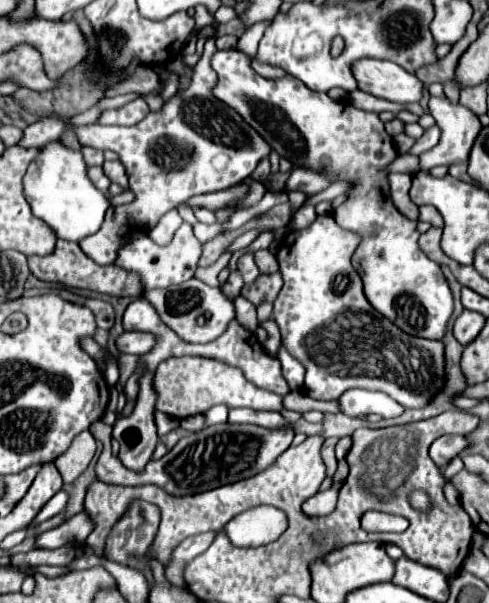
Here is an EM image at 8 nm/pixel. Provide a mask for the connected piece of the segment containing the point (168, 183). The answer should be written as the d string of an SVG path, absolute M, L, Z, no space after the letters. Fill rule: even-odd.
M207 39L189 87L177 91L159 111L151 111L137 125L113 127L93 123L75 129L81 145L101 151L111 149L119 155L129 175L129 187L135 193L133 203L109 207L103 227L79 243L83 253L97 265L111 265L115 261L123 239L127 239L127 231L131 231L131 227L127 227L127 215L135 215L135 219L139 219L139 231L149 233L167 211L179 207L193 195L221 191L241 183L253 173L257 163L271 153L271 147L251 125L211 95L211 87L217 83L217 75L211 67L215 51L215 41ZM165 145L169 145L169 151L181 149L181 157L175 159L179 165L177 169L165 169Z

